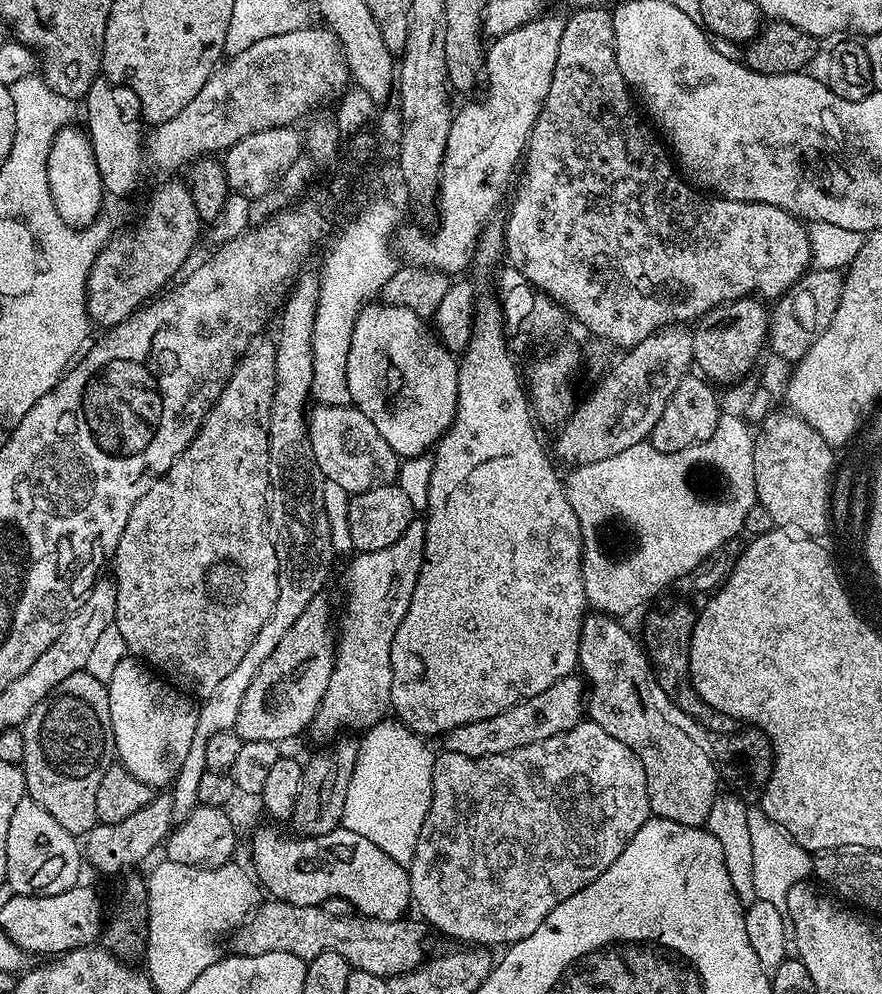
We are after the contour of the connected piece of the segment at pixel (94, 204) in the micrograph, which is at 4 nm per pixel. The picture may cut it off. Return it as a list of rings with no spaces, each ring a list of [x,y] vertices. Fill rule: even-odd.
[[[65,126],[56,132],[47,156],[47,184],[59,217],[72,227],[87,227],[99,217],[103,184],[94,162],[91,141],[74,126]]]

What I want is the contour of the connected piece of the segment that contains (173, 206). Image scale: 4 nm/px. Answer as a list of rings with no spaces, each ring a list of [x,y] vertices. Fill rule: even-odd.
[[[165,179],[146,197],[152,202],[152,208],[149,208],[143,228],[140,228],[140,235],[109,239],[90,270],[86,286],[86,310],[93,325],[112,328],[114,321],[120,320],[141,296],[147,296],[165,280],[169,272],[173,272],[196,235],[196,226],[201,218],[194,201],[188,199],[188,194],[179,184],[172,184]]]

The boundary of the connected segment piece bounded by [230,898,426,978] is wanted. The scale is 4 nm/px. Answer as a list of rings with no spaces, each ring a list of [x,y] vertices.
[[[269,899],[231,933],[231,951],[238,956],[253,956],[263,952],[294,954],[306,962],[318,954],[333,952],[353,969],[391,978],[403,972],[413,972],[426,959],[424,928],[419,919],[376,920],[373,916],[355,914],[348,917],[331,917],[323,906],[294,906],[285,900]]]

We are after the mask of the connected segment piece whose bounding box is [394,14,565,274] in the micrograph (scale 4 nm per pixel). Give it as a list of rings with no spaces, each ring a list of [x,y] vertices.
[[[541,14],[529,24],[515,28],[510,34],[495,37],[487,45],[482,76],[485,81],[488,79],[488,89],[485,90],[481,100],[472,100],[469,104],[455,109],[450,134],[446,138],[438,193],[440,225],[432,233],[428,233],[423,232],[416,224],[408,224],[405,228],[403,225],[395,233],[394,248],[405,265],[432,268],[435,272],[453,274],[452,272],[462,271],[471,260],[474,260],[480,233],[493,219],[492,211],[495,210],[496,203],[499,202],[500,195],[508,184],[508,178],[525,155],[528,136],[532,133],[540,107],[543,106],[546,94],[550,90],[550,82],[554,78],[554,66],[558,62],[558,42],[562,42],[565,17],[548,15]]]

